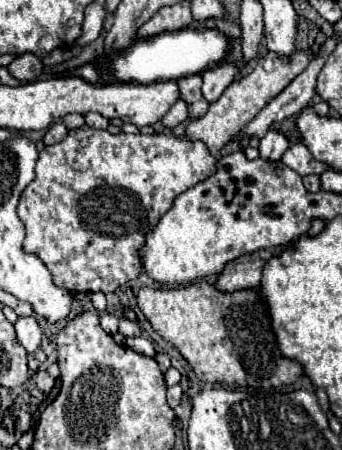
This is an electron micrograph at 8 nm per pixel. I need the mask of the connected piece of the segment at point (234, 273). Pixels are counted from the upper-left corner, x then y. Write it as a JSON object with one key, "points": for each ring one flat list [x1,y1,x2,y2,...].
{"points":[[257,251,253,255,227,263,221,277,215,283,217,289,231,293,231,291,239,291,239,289,259,287,261,275,263,275,263,269,265,269,265,263,269,257,271,257,269,251]]}

